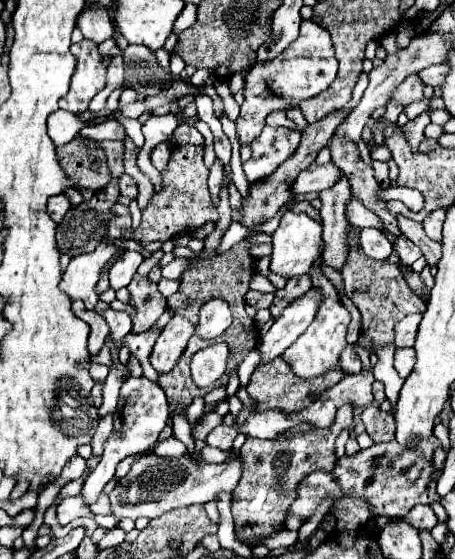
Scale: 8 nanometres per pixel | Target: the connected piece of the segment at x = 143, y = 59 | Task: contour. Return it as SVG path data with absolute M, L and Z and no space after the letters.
M129 45L123 49L125 81L123 89L135 89L137 93L151 97L157 95L165 85L165 71L159 69L155 51L143 45Z

